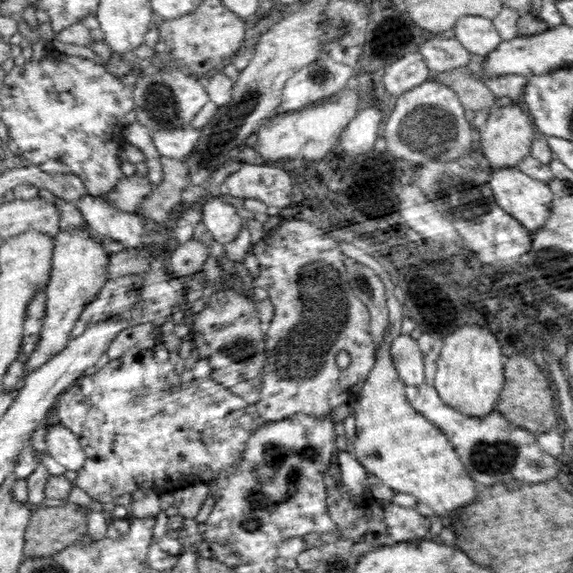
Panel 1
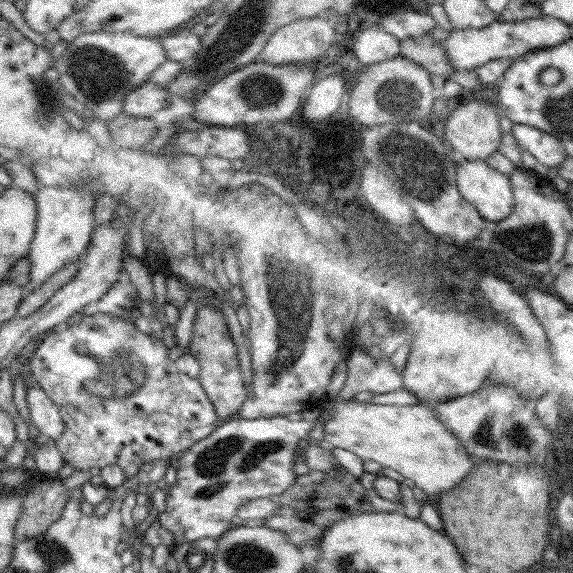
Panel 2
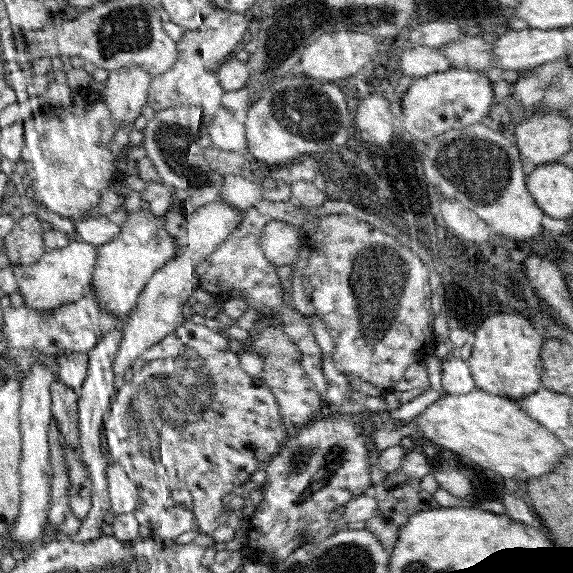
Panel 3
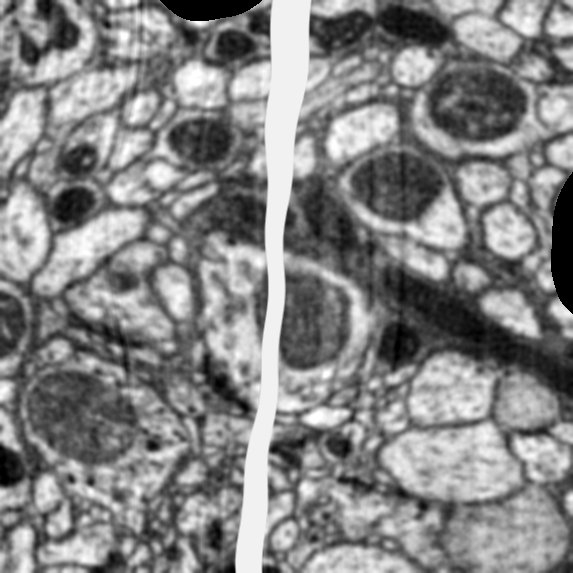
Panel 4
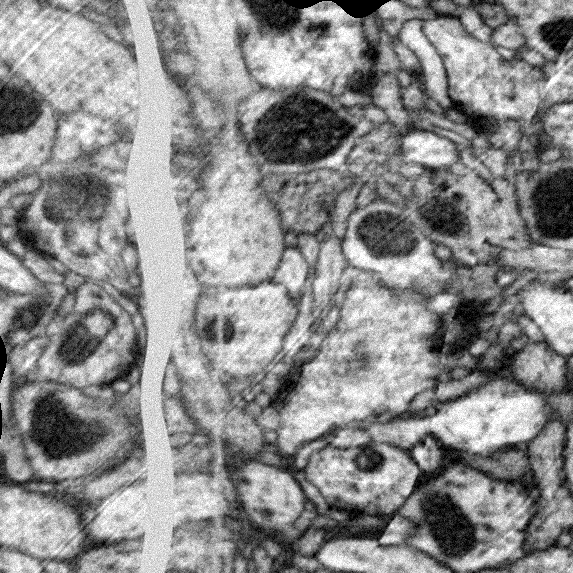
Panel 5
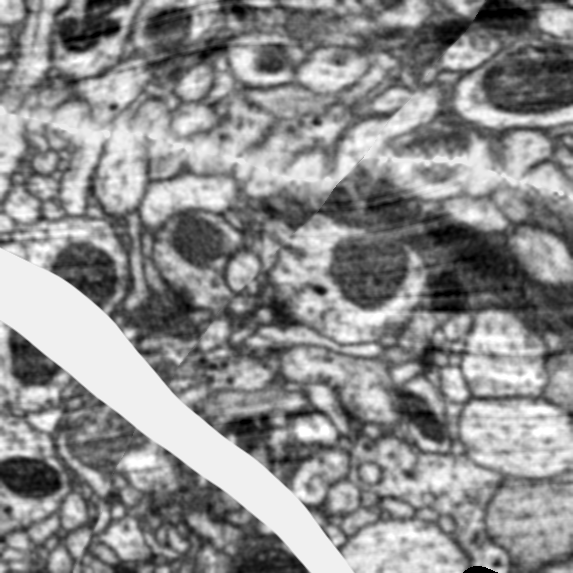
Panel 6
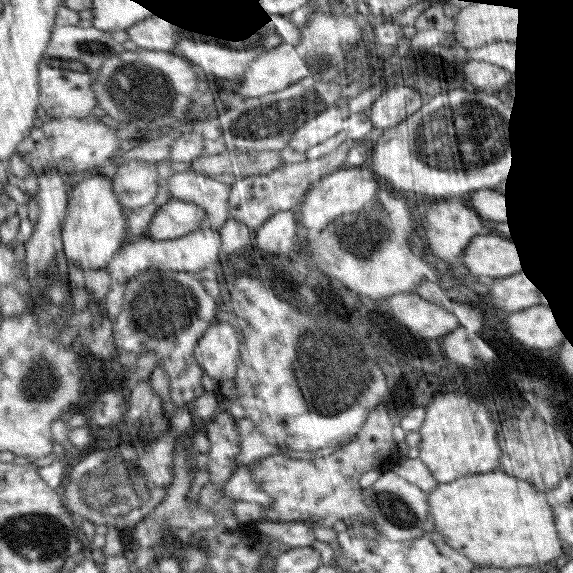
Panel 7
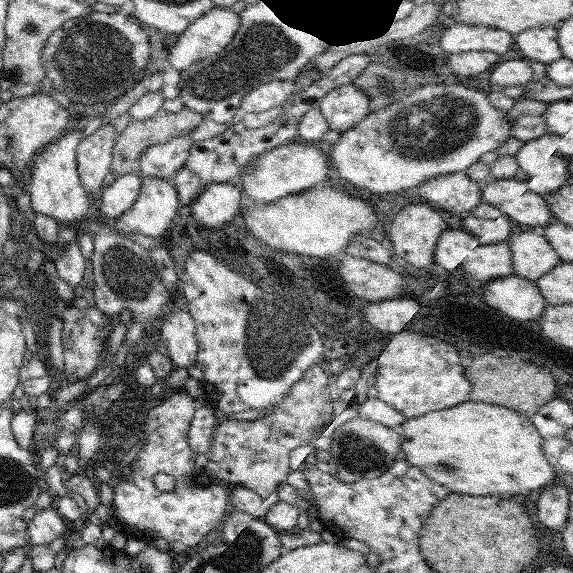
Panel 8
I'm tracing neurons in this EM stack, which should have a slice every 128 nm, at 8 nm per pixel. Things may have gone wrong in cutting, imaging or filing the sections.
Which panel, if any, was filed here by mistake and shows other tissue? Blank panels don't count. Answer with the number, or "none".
5

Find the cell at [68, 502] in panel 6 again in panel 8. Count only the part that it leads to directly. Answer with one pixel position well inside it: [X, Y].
[47, 525]

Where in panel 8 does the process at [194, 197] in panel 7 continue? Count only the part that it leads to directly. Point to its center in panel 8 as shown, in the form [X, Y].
[165, 159]

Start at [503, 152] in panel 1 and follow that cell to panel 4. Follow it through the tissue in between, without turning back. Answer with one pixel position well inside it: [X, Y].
[480, 181]

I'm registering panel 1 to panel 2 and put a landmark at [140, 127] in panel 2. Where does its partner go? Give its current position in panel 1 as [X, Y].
[189, 169]

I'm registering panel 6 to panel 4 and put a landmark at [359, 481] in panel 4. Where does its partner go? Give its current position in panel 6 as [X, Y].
[426, 445]

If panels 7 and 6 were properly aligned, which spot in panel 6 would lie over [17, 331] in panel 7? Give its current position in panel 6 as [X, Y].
[64, 230]

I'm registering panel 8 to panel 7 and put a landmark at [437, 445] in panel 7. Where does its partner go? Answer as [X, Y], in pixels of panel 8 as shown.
[397, 379]

